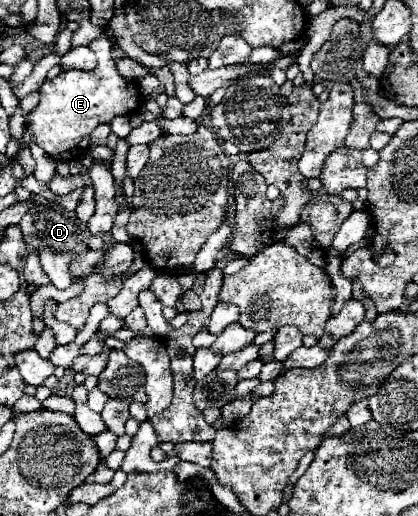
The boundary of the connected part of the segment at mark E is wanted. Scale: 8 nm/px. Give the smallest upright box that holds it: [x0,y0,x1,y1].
[22,30,140,160]

